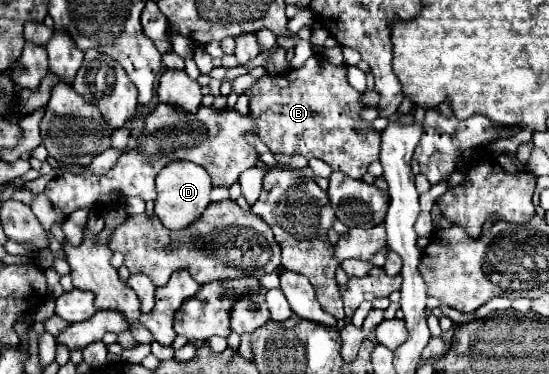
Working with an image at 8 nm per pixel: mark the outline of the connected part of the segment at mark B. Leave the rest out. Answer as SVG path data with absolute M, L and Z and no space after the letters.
M312 55L302 67L284 75L266 73L248 91L250 117L256 121L258 137L272 153L318 157L334 171L360 179L380 155L380 135L360 119L361 94L348 85L346 65L332 65L322 55Z

